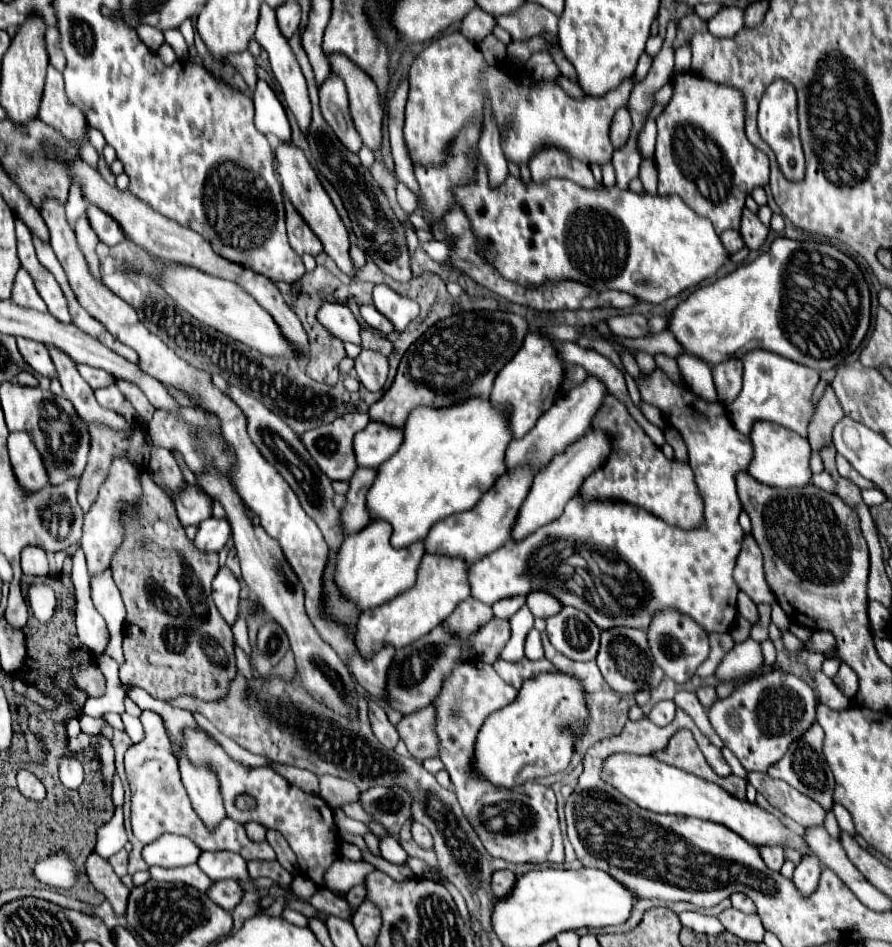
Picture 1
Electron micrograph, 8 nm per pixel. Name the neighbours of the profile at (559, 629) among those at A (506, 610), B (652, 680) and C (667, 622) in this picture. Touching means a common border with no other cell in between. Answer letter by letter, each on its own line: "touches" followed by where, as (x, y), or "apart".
A: apart
B: touches (599, 644)
C: apart

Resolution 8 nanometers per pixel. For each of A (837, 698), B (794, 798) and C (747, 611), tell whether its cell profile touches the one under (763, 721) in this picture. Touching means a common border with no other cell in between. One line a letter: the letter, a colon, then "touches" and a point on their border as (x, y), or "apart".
A: touches (816, 696)
B: touches (758, 771)
C: apart

